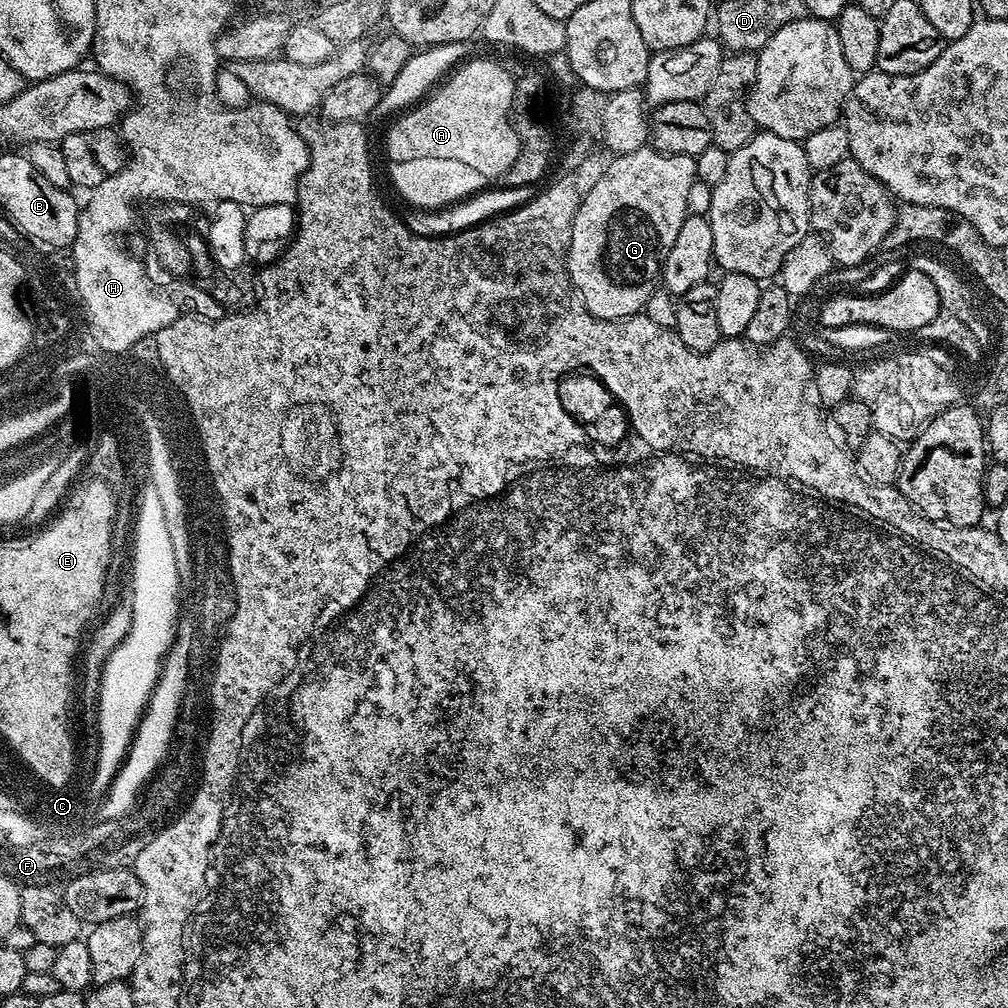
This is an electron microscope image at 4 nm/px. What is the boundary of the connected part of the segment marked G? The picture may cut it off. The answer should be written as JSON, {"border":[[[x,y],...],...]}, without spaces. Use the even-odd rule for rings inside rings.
{"border":[[[645,146],[638,150],[630,150],[630,154],[613,155],[611,159],[608,169],[593,182],[592,189],[583,193],[578,210],[574,214],[567,266],[572,279],[572,287],[575,288],[577,296],[580,297],[591,316],[596,316],[599,320],[625,320],[628,316],[643,313],[650,294],[657,291],[666,254],[670,254],[670,246],[674,246],[674,238],[678,238],[678,230],[682,230],[682,222],[690,215],[688,199],[692,196],[692,184],[697,183],[696,158],[694,156],[683,156],[682,154],[668,156],[665,152],[657,152],[655,148]]]}

